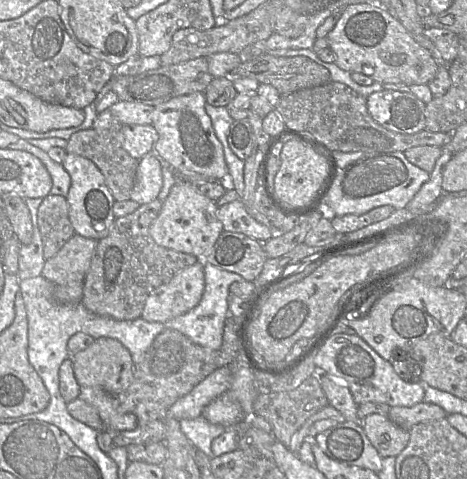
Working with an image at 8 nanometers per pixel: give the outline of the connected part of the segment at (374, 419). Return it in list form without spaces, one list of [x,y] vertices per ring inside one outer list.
[[[374,413],[361,422],[370,442],[383,458],[396,457],[409,442],[409,430],[397,426],[388,416]]]

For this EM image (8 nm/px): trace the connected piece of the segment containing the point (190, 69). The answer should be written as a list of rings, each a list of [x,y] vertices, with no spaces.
[[[201,57],[178,64],[159,66],[156,69],[133,75],[113,74],[111,90],[117,94],[120,101],[136,102],[155,107],[178,96],[193,92],[204,93],[212,79],[207,57]]]

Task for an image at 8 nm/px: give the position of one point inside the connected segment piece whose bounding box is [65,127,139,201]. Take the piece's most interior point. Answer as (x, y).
(103, 147)

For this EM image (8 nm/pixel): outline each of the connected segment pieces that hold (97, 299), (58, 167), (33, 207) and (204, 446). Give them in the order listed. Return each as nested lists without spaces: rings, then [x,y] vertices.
[[[155,199],[141,204],[134,212],[116,218],[108,234],[97,241],[83,284],[83,305],[91,312],[117,320],[140,318],[149,295],[181,269],[194,265],[199,258],[158,245],[149,233],[162,202]]]
[[[21,138],[16,143],[10,144],[6,149],[26,151],[39,158],[49,171],[52,178],[50,194],[64,197],[67,196],[71,185],[70,175],[63,165],[52,160],[47,152],[31,145],[26,139]]]
[[[27,198],[24,199],[29,209],[32,221],[32,240],[30,243],[21,244],[19,250],[19,271],[20,280],[41,276],[45,258],[43,254],[43,241],[38,227],[37,214],[38,208],[43,198]]]
[[[202,415],[180,420],[180,429],[194,447],[209,458],[214,458],[211,451],[212,441],[227,430],[222,425],[210,423]]]

